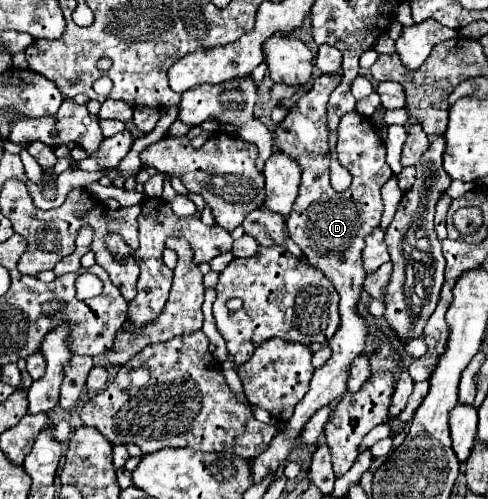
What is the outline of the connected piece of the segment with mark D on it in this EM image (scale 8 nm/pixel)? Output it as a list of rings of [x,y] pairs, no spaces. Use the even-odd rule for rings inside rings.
[[[320,75],[314,79],[312,87],[294,103],[278,129],[274,131],[276,147],[280,153],[292,157],[302,167],[302,185],[300,195],[294,203],[294,209],[286,221],[288,233],[292,241],[304,251],[308,263],[320,269],[334,285],[340,295],[340,327],[334,337],[328,341],[332,349],[330,359],[314,371],[310,381],[310,389],[306,397],[296,405],[294,415],[286,421],[286,427],[272,439],[270,447],[250,461],[252,465],[252,481],[262,483],[266,477],[274,477],[276,471],[286,463],[288,455],[292,453],[294,445],[298,443],[298,435],[306,421],[324,405],[330,405],[334,399],[346,395],[346,381],[350,373],[350,361],[358,357],[368,339],[368,323],[358,315],[358,301],[364,285],[364,269],[362,269],[362,245],[366,245],[366,237],[380,225],[382,217],[382,199],[380,187],[394,175],[392,169],[386,165],[386,147],[378,137],[374,123],[352,111],[340,119],[338,125],[338,141],[336,153],[338,161],[352,173],[350,189],[338,193],[332,189],[328,179],[328,165],[330,165],[330,149],[328,149],[328,131],[324,123],[326,103],[330,93],[340,83],[338,75]]]

